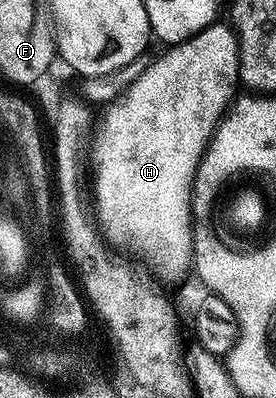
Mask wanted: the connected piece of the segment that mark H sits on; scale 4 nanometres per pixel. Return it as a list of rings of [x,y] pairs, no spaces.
[[[215,22],[208,25],[202,32],[194,37],[181,41],[179,44],[167,47],[163,56],[155,55],[151,65],[144,70],[144,74],[136,78],[126,92],[115,97],[113,101],[105,105],[106,113],[102,116],[102,121],[98,124],[98,129],[94,132],[94,145],[89,145],[88,156],[90,152],[90,164],[94,167],[94,208],[98,211],[97,227],[100,232],[107,235],[110,239],[109,247],[118,250],[123,247],[127,250],[136,250],[138,264],[144,266],[158,280],[163,280],[166,284],[174,284],[177,280],[182,280],[186,275],[191,275],[192,265],[194,263],[194,252],[196,243],[194,243],[194,232],[190,229],[190,204],[192,208],[192,197],[194,195],[194,175],[198,172],[198,167],[202,161],[203,154],[210,147],[210,140],[214,132],[222,123],[227,115],[228,109],[233,105],[236,99],[236,91],[240,81],[238,78],[238,38],[234,34],[234,29],[229,23],[221,24]]]

